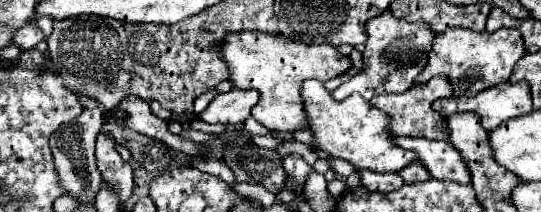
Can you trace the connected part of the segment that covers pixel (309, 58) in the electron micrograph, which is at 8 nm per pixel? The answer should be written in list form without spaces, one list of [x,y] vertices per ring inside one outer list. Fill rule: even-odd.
[[[234,32],[220,44],[220,58],[228,66],[228,82],[240,90],[258,90],[260,100],[252,108],[252,116],[266,126],[268,130],[292,132],[296,128],[306,126],[306,114],[302,110],[300,86],[308,78],[316,78],[326,82],[344,74],[352,64],[348,56],[342,56],[330,44],[304,46],[294,42],[282,34],[266,34],[266,32]]]

